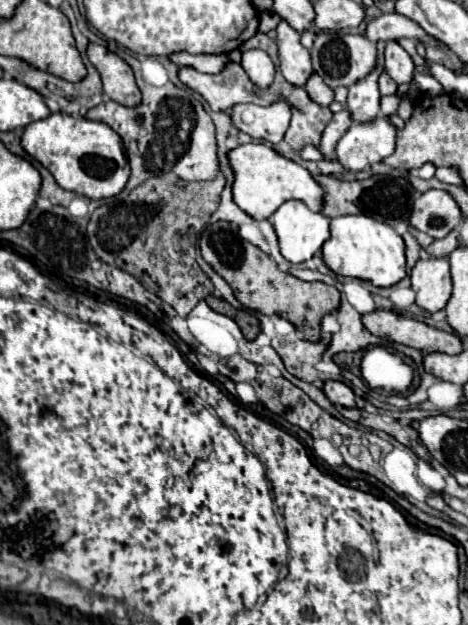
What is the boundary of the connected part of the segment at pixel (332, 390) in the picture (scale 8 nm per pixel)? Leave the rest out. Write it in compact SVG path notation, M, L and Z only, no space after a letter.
M327 380L323 384L323 392L335 406L345 406L345 408L353 408L355 406L355 392L345 382Z

